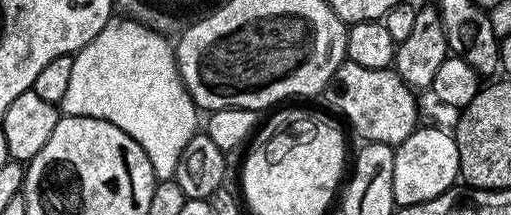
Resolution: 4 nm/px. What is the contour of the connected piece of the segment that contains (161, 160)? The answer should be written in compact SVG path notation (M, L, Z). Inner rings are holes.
M128 18L109 19L103 30L73 56L71 82L59 108L66 116L99 118L131 134L143 146L157 180L173 179L183 146L199 132L199 109L181 80L174 45Z

